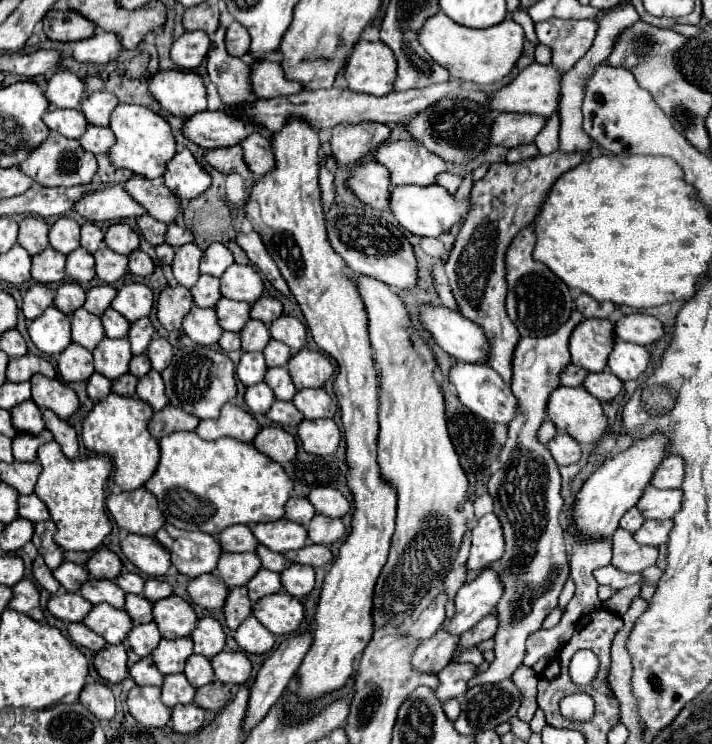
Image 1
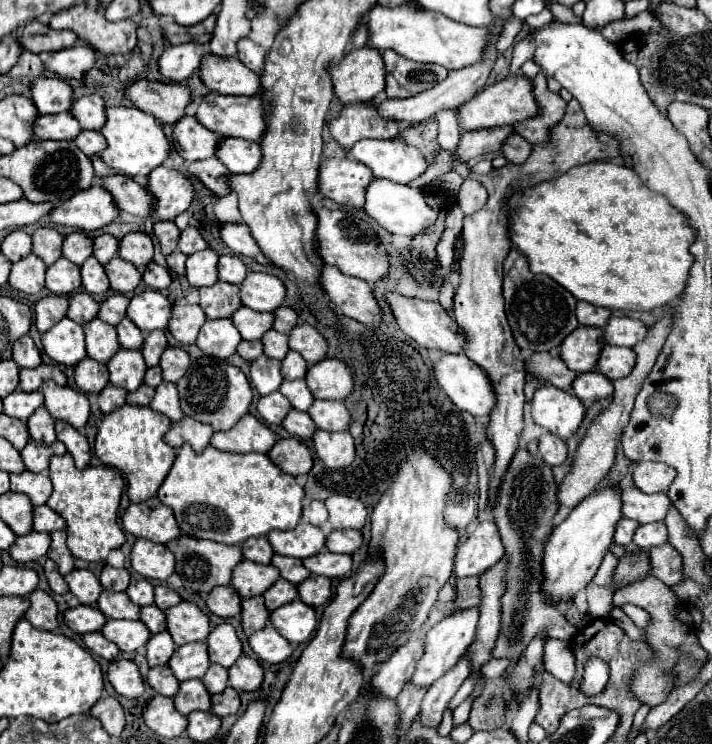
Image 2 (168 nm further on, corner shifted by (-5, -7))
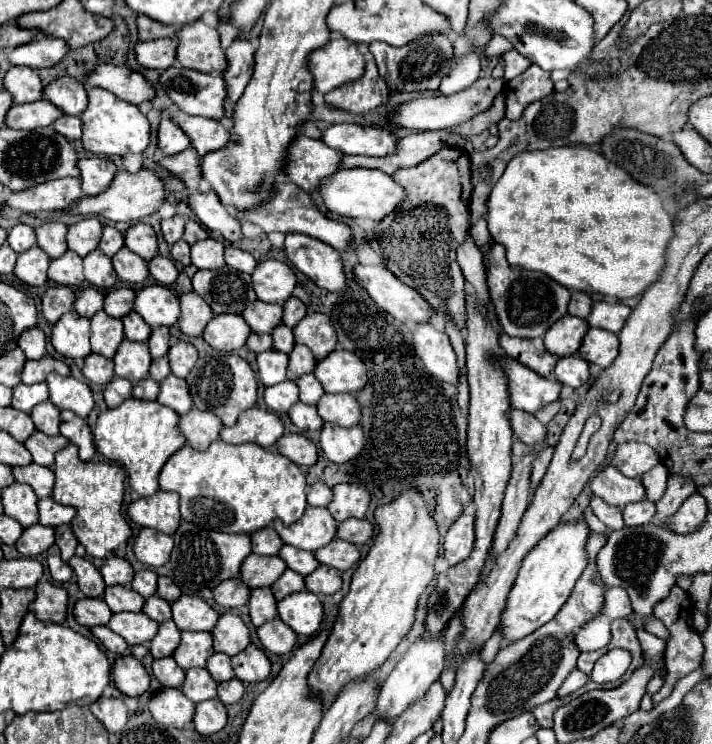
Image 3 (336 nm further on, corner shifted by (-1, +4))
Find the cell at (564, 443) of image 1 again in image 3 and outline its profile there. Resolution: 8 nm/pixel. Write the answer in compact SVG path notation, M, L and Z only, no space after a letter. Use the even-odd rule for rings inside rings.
M511 410L509 420L511 420L511 426L513 426L513 432L519 436L521 442L525 442L529 446L545 442L547 426L543 426L533 414L527 414L527 412L521 412L521 410Z

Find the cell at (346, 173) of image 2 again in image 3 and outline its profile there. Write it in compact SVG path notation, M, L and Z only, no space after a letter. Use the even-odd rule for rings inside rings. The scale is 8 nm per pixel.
M299 134L299 140L295 140L289 148L285 178L305 192L317 192L323 178L341 170L339 160L343 160L343 152L335 152L321 140L311 140Z

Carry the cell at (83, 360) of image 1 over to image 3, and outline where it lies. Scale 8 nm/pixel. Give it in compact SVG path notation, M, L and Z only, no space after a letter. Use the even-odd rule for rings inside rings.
M89 354L85 360L83 360L83 368L81 368L83 376L93 382L93 384L99 384L99 386L105 386L113 380L113 360L109 358L103 358L99 354Z

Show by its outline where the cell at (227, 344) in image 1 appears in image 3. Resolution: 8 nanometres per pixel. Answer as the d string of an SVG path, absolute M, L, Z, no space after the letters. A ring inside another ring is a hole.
M251 334L249 338L247 338L247 344L245 344L251 352L255 352L255 354L259 354L259 352L263 352L263 350L271 350L273 348L273 340L271 340L271 334Z

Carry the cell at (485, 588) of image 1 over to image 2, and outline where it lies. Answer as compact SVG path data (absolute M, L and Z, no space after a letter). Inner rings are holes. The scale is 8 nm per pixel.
M477 607L459 611L451 617L445 617L441 623L437 623L433 629L427 631L425 635L425 649L423 655L417 663L417 669L411 677L411 683L417 687L431 687L439 677L443 677L465 653L465 649L469 647L469 643L473 641L475 635L475 625L477 625Z

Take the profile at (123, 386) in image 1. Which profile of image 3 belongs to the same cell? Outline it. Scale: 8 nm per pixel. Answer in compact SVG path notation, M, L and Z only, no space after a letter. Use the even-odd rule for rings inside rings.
M145 378L133 386L133 398L141 400L155 400L159 394L159 384L151 378Z

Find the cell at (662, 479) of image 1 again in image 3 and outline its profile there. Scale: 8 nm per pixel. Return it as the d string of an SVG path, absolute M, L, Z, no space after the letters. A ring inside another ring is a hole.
M627 442L627 444L617 446L617 452L615 452L611 464L629 478L641 478L645 472L655 468L659 462L661 462L661 458L651 446Z

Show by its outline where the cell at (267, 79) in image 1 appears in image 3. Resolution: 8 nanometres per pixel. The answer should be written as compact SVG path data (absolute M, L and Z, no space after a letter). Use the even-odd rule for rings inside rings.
M203 22L185 24L177 34L177 60L181 66L197 72L219 72L227 70L227 56L221 48L219 30Z

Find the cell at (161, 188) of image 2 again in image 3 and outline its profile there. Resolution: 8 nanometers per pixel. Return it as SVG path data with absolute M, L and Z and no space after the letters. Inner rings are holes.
M139 168L139 172L135 172L135 174L131 174L127 170L119 170L111 188L107 188L105 192L97 194L97 196L81 198L77 204L71 206L71 212L79 212L83 216L101 216L101 218L107 218L113 222L131 222L133 224L149 214L155 214L165 200L167 200L165 182L159 178L157 172L153 172L149 168Z

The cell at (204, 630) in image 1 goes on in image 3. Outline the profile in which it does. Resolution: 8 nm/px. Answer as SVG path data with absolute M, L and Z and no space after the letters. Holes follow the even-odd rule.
M225 612L219 616L217 626L211 630L215 652L225 652L227 656L235 656L249 644L249 630L237 614Z

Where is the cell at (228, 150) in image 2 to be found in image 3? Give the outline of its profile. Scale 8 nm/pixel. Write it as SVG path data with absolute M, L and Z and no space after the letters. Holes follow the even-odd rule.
M181 110L173 112L171 118L187 132L187 136L191 138L191 146L197 150L199 156L225 148L227 140L231 140L231 130L223 122L189 116Z

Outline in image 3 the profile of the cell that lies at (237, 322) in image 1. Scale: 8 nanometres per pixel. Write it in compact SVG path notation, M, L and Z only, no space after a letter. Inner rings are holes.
M251 302L243 310L243 320L249 324L249 328L257 334L269 334L277 324L281 324L283 306L281 304L265 304L265 302Z

